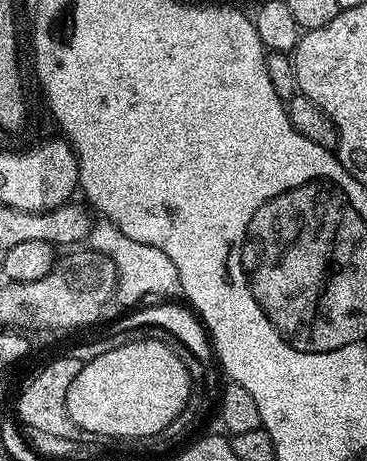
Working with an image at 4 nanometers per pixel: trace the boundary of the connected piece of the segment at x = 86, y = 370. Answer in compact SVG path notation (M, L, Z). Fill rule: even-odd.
M147 341L113 347L97 359L83 362L81 371L69 383L69 416L75 417L78 425L86 425L90 435L99 437L140 437L149 438L169 427L173 419L186 405L190 397L191 381L186 373L185 363L181 361L165 343Z

